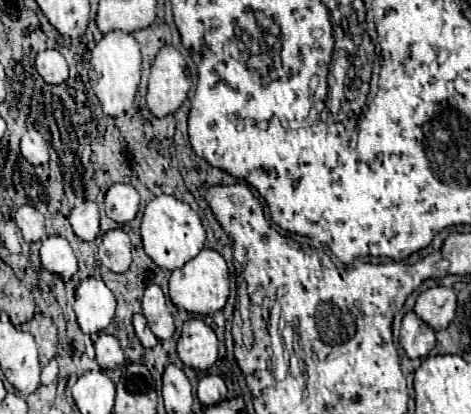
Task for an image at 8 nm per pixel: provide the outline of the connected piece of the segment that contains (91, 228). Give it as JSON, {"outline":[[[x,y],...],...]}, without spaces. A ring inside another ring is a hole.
{"outline":[[[84,201],[70,213],[70,225],[82,241],[94,241],[98,237],[100,231],[98,223],[100,223],[100,213],[94,201]]]}

